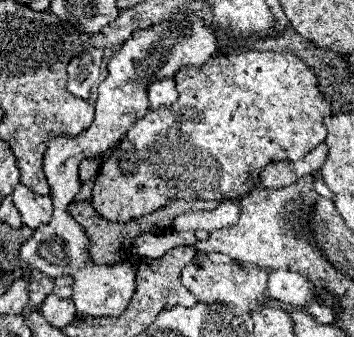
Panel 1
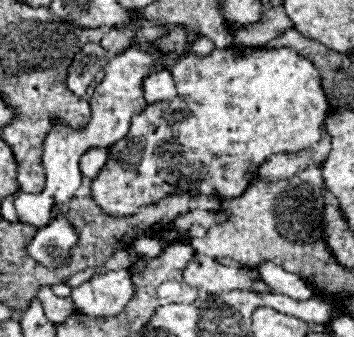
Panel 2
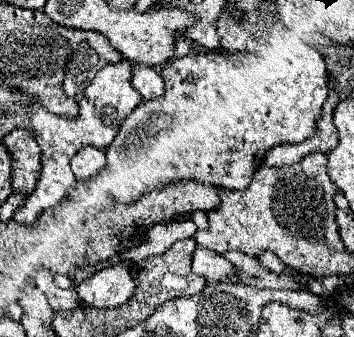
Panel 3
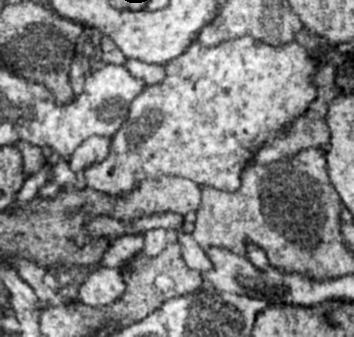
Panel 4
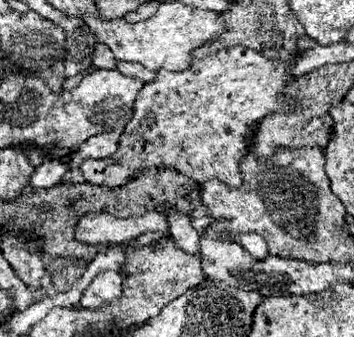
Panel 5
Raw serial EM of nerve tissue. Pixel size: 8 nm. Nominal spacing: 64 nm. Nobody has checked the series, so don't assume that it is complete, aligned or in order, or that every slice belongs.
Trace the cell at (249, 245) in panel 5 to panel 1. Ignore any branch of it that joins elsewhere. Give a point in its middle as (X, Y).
(294, 289)

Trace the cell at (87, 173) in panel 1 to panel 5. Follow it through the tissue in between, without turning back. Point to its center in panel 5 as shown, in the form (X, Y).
(102, 146)

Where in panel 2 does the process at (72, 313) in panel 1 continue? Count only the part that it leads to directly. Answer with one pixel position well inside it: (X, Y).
(58, 310)

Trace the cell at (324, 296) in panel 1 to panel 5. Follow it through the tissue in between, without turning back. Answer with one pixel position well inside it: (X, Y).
(289, 201)

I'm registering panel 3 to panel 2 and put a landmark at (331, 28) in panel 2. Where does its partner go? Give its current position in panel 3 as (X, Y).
(335, 21)

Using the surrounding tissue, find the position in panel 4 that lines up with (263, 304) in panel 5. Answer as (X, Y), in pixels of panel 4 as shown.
(261, 311)

